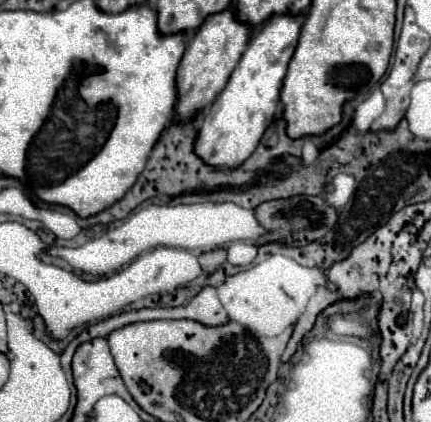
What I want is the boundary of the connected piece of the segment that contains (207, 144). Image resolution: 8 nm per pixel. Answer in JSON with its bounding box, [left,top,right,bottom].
[195,16,303,168]

